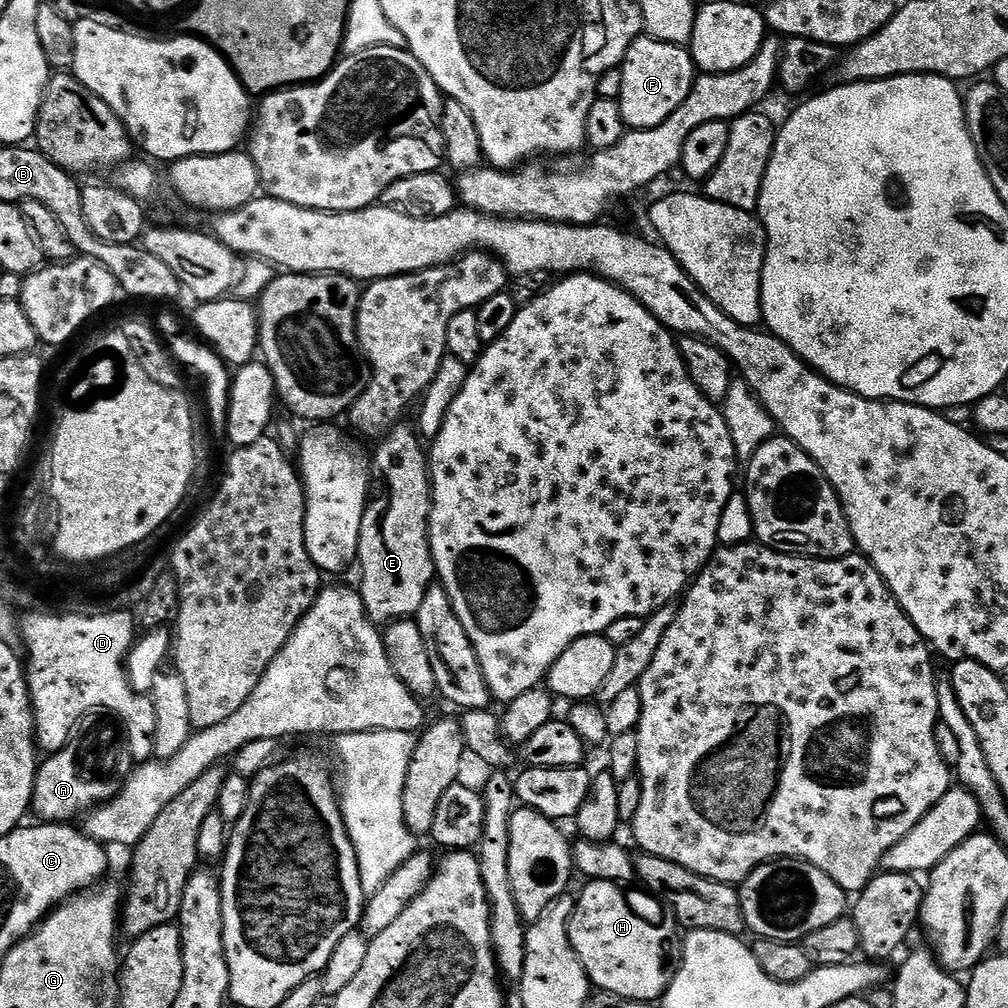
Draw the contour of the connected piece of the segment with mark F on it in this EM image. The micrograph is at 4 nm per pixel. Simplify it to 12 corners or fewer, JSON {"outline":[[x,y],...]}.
{"outline":[[644,34],[624,55],[629,129],[666,122],[698,69],[687,47]]}

